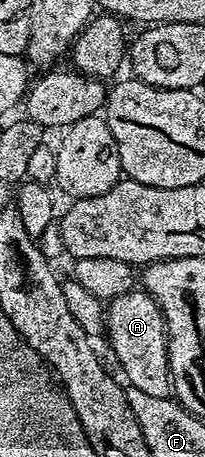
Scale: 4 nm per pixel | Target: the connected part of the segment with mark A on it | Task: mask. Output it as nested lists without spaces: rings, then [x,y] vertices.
[[[135,287],[130,291],[110,298],[105,305],[105,338],[111,344],[111,353],[115,356],[117,364],[123,368],[127,376],[126,384],[146,395],[159,397],[172,396],[171,372],[167,362],[167,322],[163,319],[163,313],[157,307],[157,303],[142,288]]]

